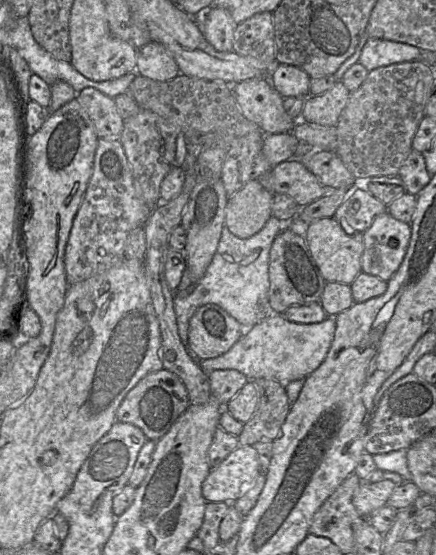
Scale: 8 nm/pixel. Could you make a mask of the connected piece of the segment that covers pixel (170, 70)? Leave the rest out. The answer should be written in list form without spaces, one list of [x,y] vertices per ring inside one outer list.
[[[151,41],[138,50],[135,72],[153,80],[169,81],[180,74],[180,69],[162,44]]]

